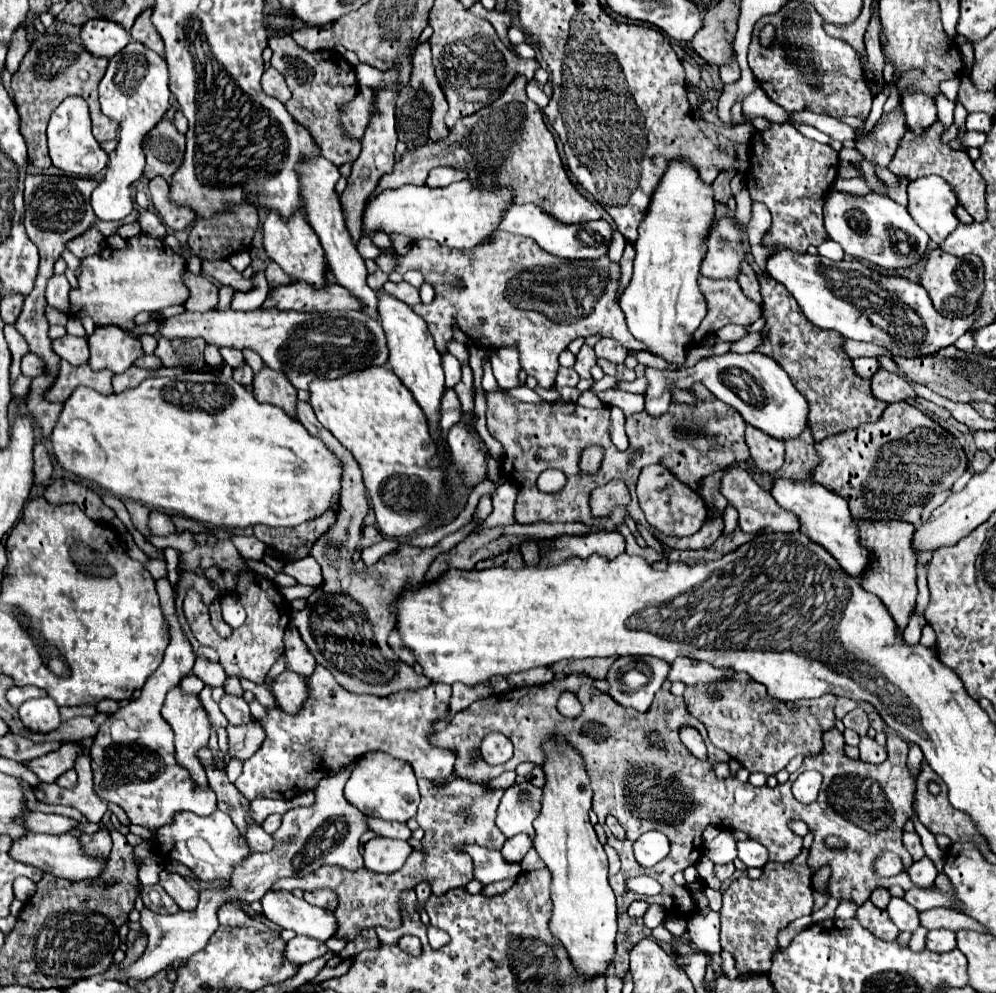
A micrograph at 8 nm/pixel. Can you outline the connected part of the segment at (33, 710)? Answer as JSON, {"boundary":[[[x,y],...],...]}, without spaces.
{"boundary":[[[37,698],[37,700],[27,700],[19,708],[21,722],[31,730],[31,732],[41,732],[47,734],[51,730],[57,730],[61,724],[59,708],[53,698]]]}

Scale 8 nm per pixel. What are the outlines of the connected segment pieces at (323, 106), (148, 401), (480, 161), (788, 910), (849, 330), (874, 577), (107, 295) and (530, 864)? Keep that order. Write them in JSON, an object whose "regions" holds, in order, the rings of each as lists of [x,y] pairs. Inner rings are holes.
{"regions":[[[[289,34],[271,36],[271,38],[269,38],[269,48],[273,50],[271,66],[277,68],[277,70],[285,76],[285,80],[287,80],[291,92],[293,92],[291,100],[285,102],[287,112],[295,118],[295,122],[299,122],[301,126],[305,126],[305,128],[309,130],[309,134],[311,134],[311,136],[315,138],[315,142],[319,144],[323,158],[331,160],[331,162],[337,164],[337,166],[347,164],[347,162],[349,162],[349,164],[355,162],[357,156],[359,156],[359,152],[361,152],[361,140],[349,140],[349,138],[345,138],[345,136],[343,136],[343,130],[341,130],[341,122],[339,122],[339,106],[345,104],[345,102],[349,102],[349,100],[353,100],[355,94],[357,94],[355,68],[353,68],[341,54],[339,54],[339,58],[337,58],[337,54],[331,52],[331,50],[325,50],[325,52],[307,52],[305,48],[297,46],[295,40],[293,40]]],[[[225,366],[221,374],[185,372],[185,374],[179,374],[177,378],[153,376],[153,378],[145,378],[133,390],[125,390],[121,394],[111,394],[111,396],[101,396],[99,392],[91,388],[79,386],[71,394],[71,398],[63,404],[63,412],[61,412],[59,424],[55,426],[51,434],[51,440],[53,440],[53,454],[57,462],[61,464],[61,468],[81,476],[83,480],[89,480],[93,486],[99,486],[103,492],[111,492],[113,496],[119,496],[119,498],[137,500],[137,502],[143,502],[145,506],[155,506],[157,510],[177,512],[187,518],[211,524],[215,528],[249,528],[249,526],[253,528],[257,524],[271,526],[271,528],[277,528],[277,526],[293,528],[293,526],[299,526],[303,522],[317,518],[329,508],[335,508],[341,498],[341,476],[343,476],[341,460],[323,444],[323,440],[311,436],[299,420],[279,410],[279,406],[259,404],[253,392],[245,390],[245,386],[233,380],[231,366]]],[[[517,74],[515,80],[507,86],[507,92],[503,92],[503,96],[497,98],[497,102],[493,102],[491,106],[485,106],[477,114],[471,114],[471,116],[459,120],[459,124],[455,124],[449,130],[449,136],[445,140],[439,140],[439,142],[427,140],[425,146],[419,146],[415,150],[407,150],[403,154],[403,158],[399,162],[395,162],[391,174],[385,174],[379,180],[379,186],[375,188],[375,194],[381,194],[383,190],[389,190],[389,188],[401,188],[405,184],[425,184],[427,174],[433,168],[437,168],[437,166],[451,166],[451,168],[465,170],[467,178],[471,178],[471,180],[475,178],[475,180],[479,180],[485,186],[493,186],[493,188],[495,186],[507,186],[515,194],[515,204],[527,204],[527,202],[539,204],[551,216],[555,216],[557,220],[561,220],[565,224],[579,224],[579,222],[597,220],[599,218],[599,210],[595,208],[595,204],[591,204],[587,198],[583,198],[577,192],[577,188],[571,184],[571,180],[569,180],[569,176],[567,176],[567,172],[563,168],[563,162],[559,158],[553,134],[549,132],[549,128],[545,124],[543,112],[541,112],[541,108],[535,102],[531,102],[527,98],[525,86],[527,86],[527,80],[521,74]],[[503,132],[515,136],[513,142],[503,142]]],[[[801,850],[797,858],[785,864],[769,862],[761,878],[751,880],[741,876],[729,884],[723,892],[721,908],[721,948],[729,950],[741,974],[745,972],[769,972],[771,954],[777,950],[777,932],[789,922],[801,916],[809,916],[813,910],[811,870],[807,866],[809,850]]],[[[783,250],[767,260],[767,272],[795,296],[809,322],[821,330],[837,330],[851,340],[883,346],[893,356],[919,358],[935,354],[963,336],[980,314],[976,310],[965,318],[943,318],[933,308],[925,288],[921,288],[917,282],[901,276],[881,274],[861,260],[833,262],[823,256]]],[[[857,522],[859,526],[859,536],[861,542],[867,544],[867,548],[873,552],[875,556],[875,564],[873,568],[861,578],[861,586],[875,594],[889,610],[889,614],[895,618],[899,630],[903,632],[903,628],[909,622],[911,616],[911,608],[915,608],[915,598],[917,598],[917,586],[915,586],[915,562],[917,562],[917,554],[911,546],[913,542],[913,524],[909,522]]],[[[139,234],[127,240],[125,250],[103,248],[101,252],[87,256],[81,264],[79,288],[71,290],[71,314],[91,316],[97,326],[117,324],[121,328],[133,328],[133,318],[139,312],[161,312],[167,306],[185,304],[189,288],[183,282],[187,262],[177,252],[169,250],[163,240]]],[[[531,848],[531,850],[525,854],[525,858],[523,858],[523,872],[535,870],[535,868],[545,868],[545,864],[543,864],[543,860],[539,858],[539,854]]]]}

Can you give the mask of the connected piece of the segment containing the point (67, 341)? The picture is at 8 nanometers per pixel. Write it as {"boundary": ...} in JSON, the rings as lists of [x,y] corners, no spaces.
{"boundary":[[[63,336],[59,340],[53,340],[53,352],[67,360],[67,362],[73,364],[73,366],[79,366],[79,364],[87,363],[90,357],[90,350],[87,338],[77,338],[77,336]]]}

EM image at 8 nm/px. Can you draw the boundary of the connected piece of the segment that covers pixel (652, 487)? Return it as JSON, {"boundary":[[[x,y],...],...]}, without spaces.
{"boundary":[[[661,464],[643,468],[637,482],[637,496],[647,516],[647,522],[669,536],[691,536],[701,528],[703,520],[707,518],[705,502],[699,496],[695,496],[695,492],[691,492],[691,488],[687,488],[683,482],[675,480],[671,472]]]}

